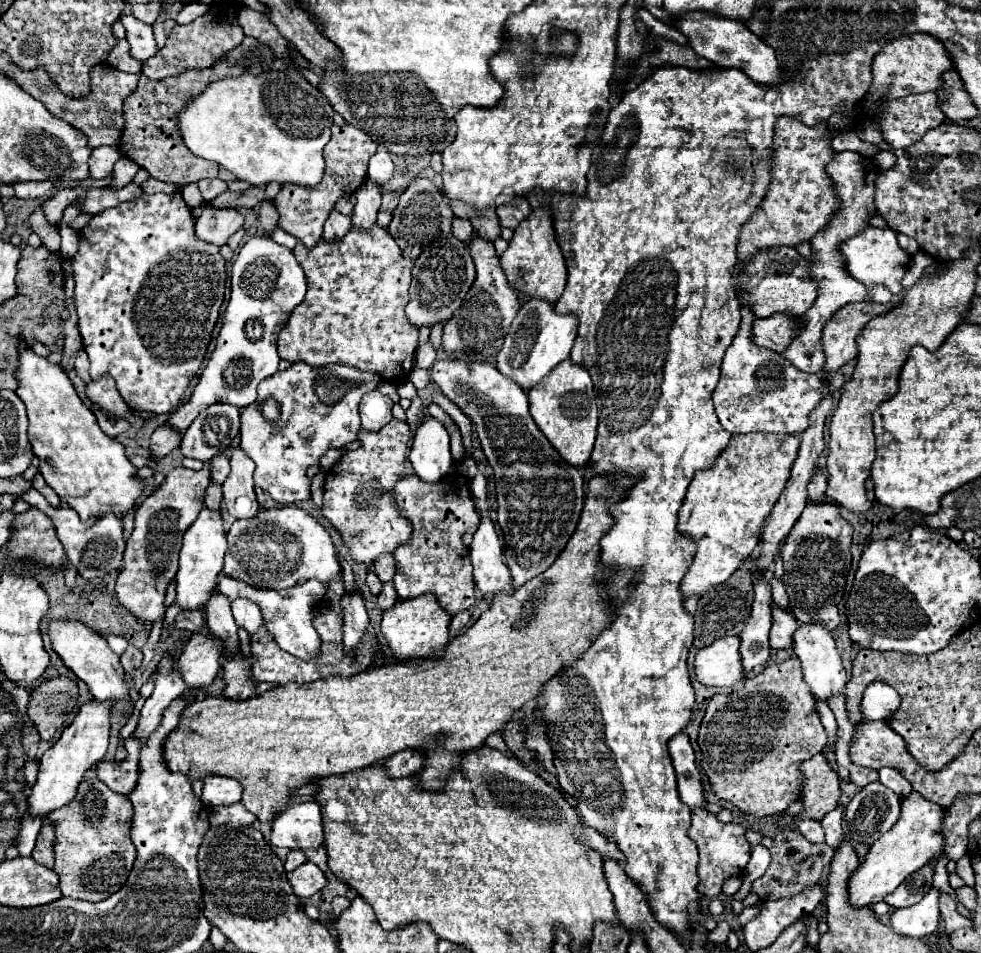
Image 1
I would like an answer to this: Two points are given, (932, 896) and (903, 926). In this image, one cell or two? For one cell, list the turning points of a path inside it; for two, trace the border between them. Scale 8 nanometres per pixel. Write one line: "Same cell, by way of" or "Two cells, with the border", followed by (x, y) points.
Same cell, by way of (916, 916)

